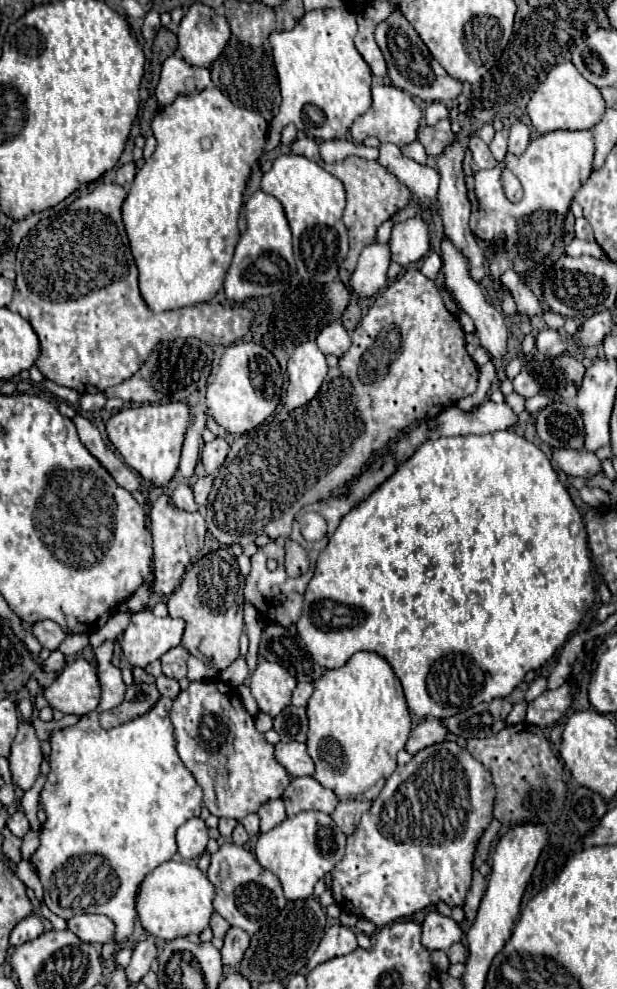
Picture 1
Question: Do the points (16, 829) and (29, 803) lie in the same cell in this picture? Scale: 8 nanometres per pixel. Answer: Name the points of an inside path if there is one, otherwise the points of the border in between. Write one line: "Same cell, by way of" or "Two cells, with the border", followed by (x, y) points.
Two cells, with the border (19, 810), (23, 811), (24, 815), (27, 817), (31, 829)

